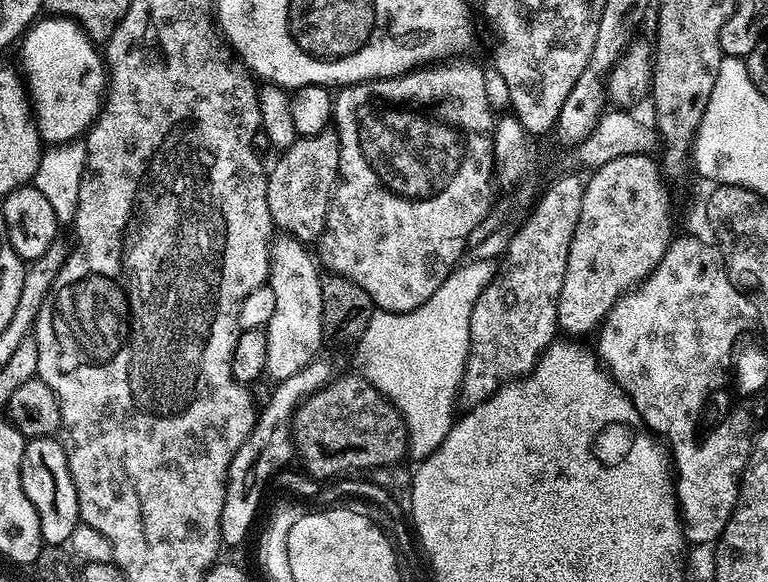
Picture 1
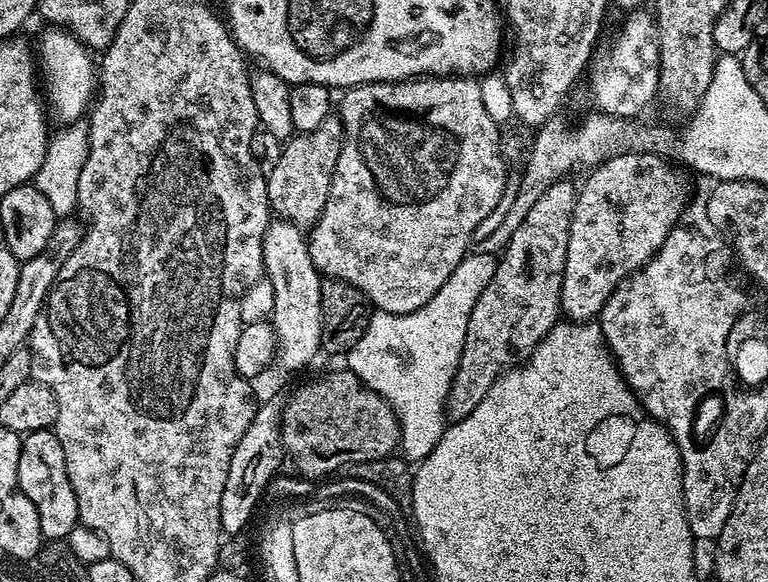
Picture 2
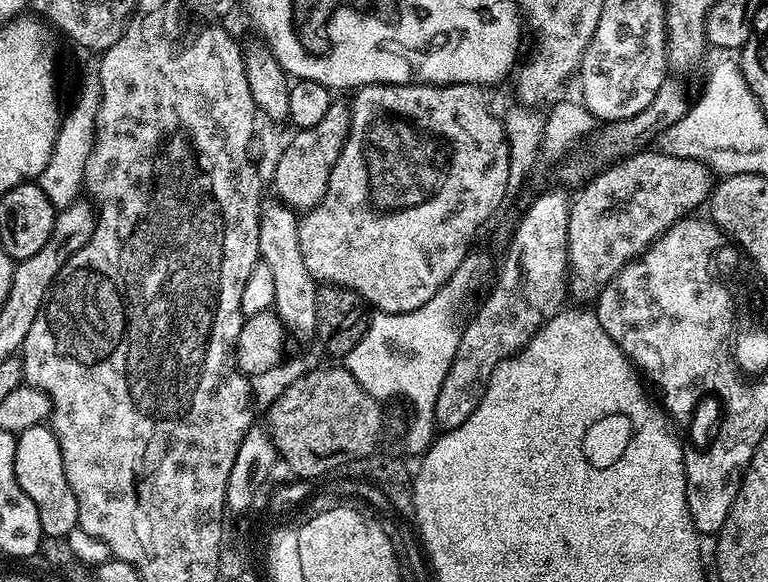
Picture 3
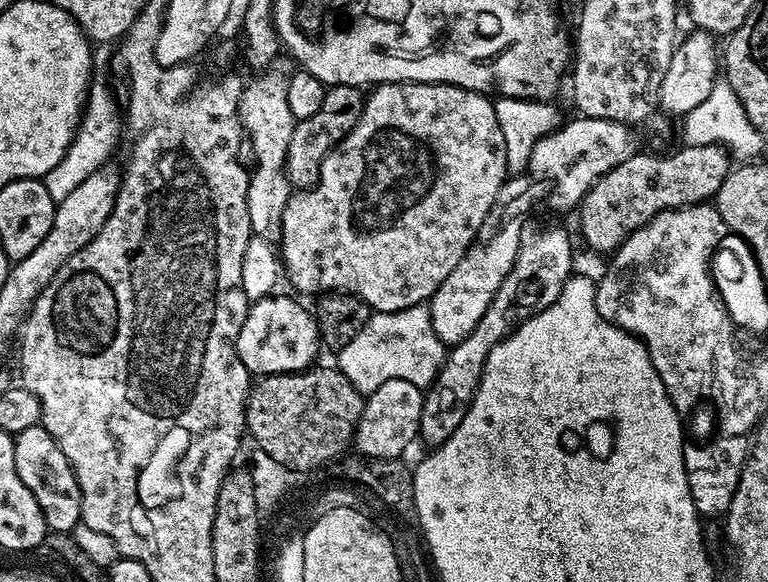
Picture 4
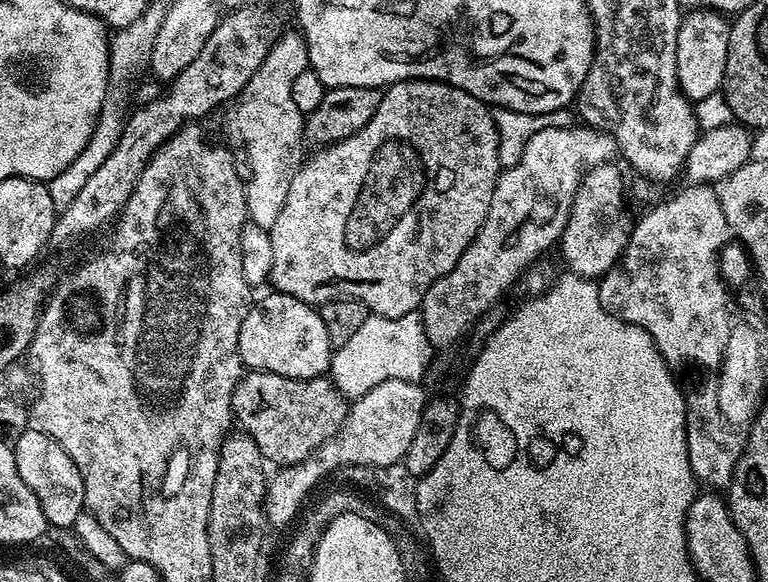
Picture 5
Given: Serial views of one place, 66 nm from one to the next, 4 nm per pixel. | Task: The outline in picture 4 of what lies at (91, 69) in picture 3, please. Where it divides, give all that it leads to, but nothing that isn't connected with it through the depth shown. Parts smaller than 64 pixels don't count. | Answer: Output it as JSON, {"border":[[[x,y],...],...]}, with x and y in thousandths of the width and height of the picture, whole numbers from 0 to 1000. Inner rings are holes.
{"border":[[[126,81],[120,98],[121,129],[116,139],[115,163],[111,170],[111,186],[105,194],[105,206],[103,216],[99,220],[98,237],[94,241],[91,253],[87,254],[86,266],[82,268],[81,277],[70,285],[69,292],[61,296],[55,306],[57,318],[61,323],[61,332],[65,333],[69,345],[77,349],[86,340],[92,328],[99,326],[122,296],[122,292],[134,287],[145,273],[145,261],[156,237],[156,220],[160,222],[161,210],[159,204],[159,186],[154,182],[150,165],[146,162],[143,144],[141,141],[141,100],[143,107],[143,93],[137,81]]]}

